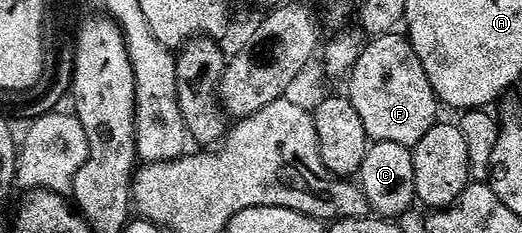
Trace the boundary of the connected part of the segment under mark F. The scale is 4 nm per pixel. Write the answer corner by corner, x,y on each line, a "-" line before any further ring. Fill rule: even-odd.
386,33
372,36
362,46
353,70
347,76
347,98
363,121
363,129
373,141
395,141
412,148
438,122
439,100
423,73
419,57
404,34

